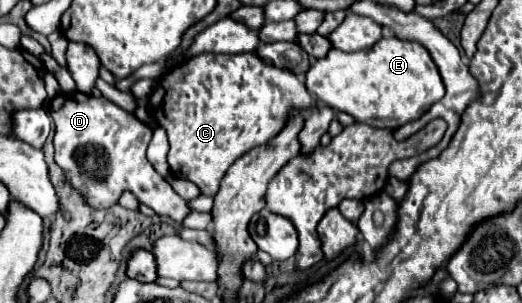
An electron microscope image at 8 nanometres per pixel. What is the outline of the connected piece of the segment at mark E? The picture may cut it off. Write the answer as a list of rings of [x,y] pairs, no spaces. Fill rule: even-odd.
[[[383,37],[375,47],[363,51],[345,53],[331,49],[327,57],[311,61],[305,85],[323,105],[349,113],[355,121],[383,125],[385,129],[397,129],[419,119],[445,91],[441,75],[425,47],[397,37]]]

